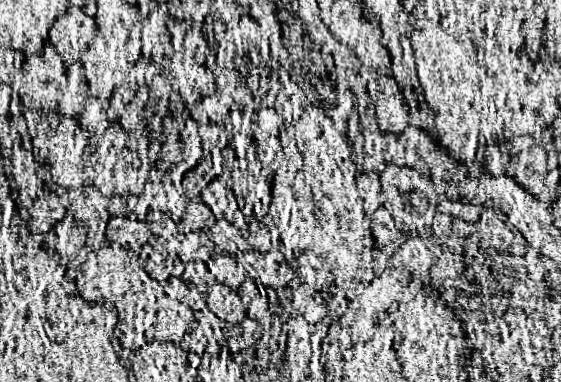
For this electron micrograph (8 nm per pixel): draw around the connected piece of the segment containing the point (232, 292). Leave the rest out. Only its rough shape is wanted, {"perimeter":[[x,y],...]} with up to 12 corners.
{"perimeter":[[210,277],[204,299],[226,323],[244,319],[232,285]]}

